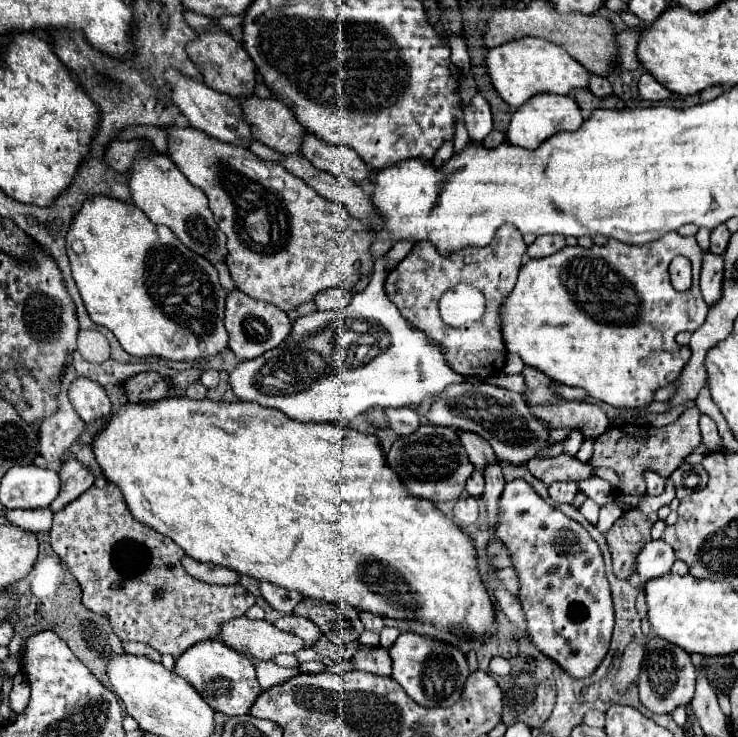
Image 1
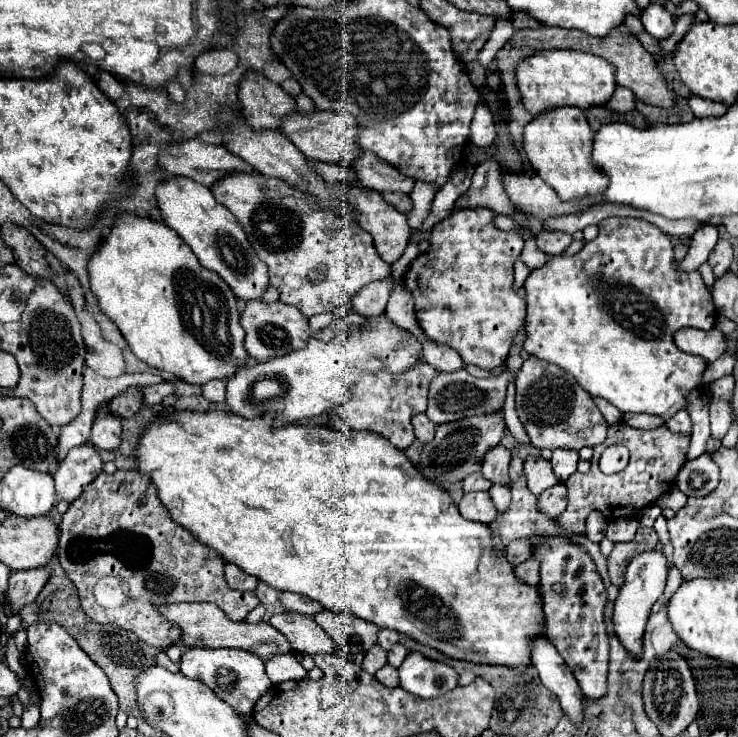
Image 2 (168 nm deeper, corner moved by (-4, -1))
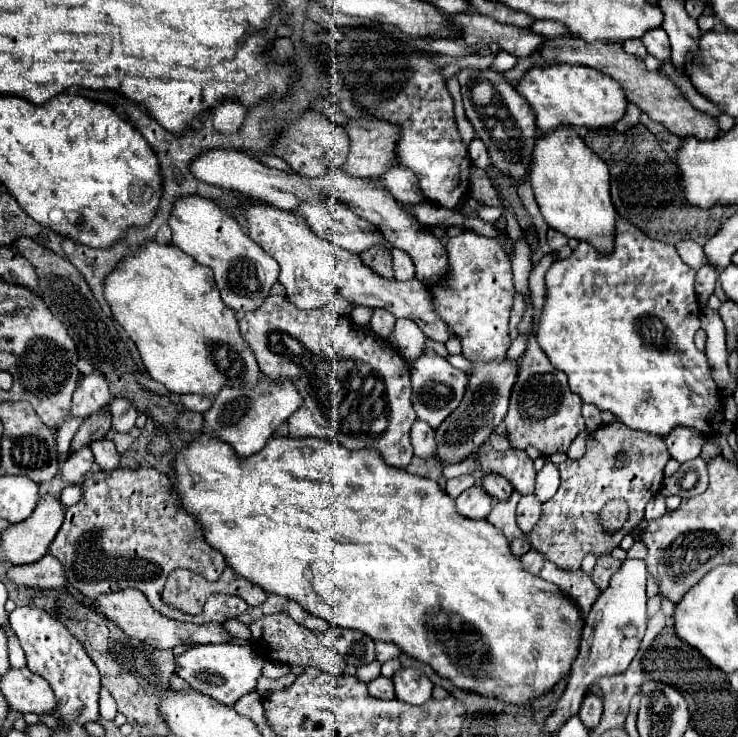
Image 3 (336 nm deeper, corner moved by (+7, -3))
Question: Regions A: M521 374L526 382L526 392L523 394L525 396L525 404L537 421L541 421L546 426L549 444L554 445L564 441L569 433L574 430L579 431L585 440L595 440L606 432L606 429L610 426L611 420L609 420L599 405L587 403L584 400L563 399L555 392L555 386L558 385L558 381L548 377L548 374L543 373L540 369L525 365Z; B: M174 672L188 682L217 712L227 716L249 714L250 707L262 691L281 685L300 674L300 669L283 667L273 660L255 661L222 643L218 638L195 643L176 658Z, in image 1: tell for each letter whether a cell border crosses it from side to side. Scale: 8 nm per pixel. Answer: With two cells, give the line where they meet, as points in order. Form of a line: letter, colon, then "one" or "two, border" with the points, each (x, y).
A: one
B: two, border (256, 661), (254, 663), (255, 676), (262, 690)

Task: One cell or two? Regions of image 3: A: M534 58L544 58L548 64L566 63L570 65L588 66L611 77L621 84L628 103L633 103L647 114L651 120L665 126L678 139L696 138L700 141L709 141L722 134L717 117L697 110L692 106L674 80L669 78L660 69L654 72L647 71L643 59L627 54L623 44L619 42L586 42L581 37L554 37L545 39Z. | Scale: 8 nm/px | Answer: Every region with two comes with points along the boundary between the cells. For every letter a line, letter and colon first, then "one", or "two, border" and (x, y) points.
A: one

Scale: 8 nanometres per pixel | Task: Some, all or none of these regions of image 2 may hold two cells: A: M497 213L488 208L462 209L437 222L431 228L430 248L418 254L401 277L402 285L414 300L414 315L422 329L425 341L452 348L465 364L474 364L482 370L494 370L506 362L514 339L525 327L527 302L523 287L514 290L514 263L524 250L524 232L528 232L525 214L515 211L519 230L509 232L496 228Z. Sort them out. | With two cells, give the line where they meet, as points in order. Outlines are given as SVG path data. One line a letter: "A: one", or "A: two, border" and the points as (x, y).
A: one

